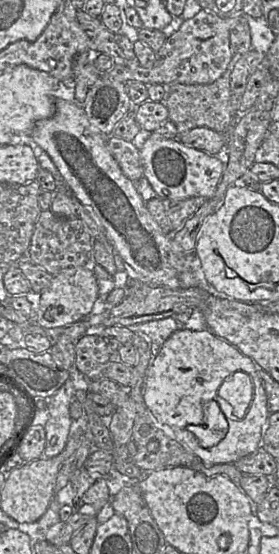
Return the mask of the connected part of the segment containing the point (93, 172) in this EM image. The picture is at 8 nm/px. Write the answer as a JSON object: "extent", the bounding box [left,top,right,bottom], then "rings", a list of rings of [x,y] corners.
{"extent":[29,98,198,287],"rings":[[[61,98],[55,106],[55,114],[37,121],[29,135],[50,156],[70,193],[97,216],[123,261],[150,286],[198,287],[192,272],[195,254],[173,243],[153,219],[136,184],[123,174],[109,151],[108,137],[90,123],[84,106]]]}

